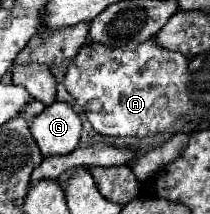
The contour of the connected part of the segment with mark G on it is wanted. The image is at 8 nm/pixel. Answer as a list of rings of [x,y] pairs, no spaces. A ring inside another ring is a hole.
[[[55,101],[31,121],[31,133],[43,157],[69,155],[79,145],[81,119],[69,103]]]

